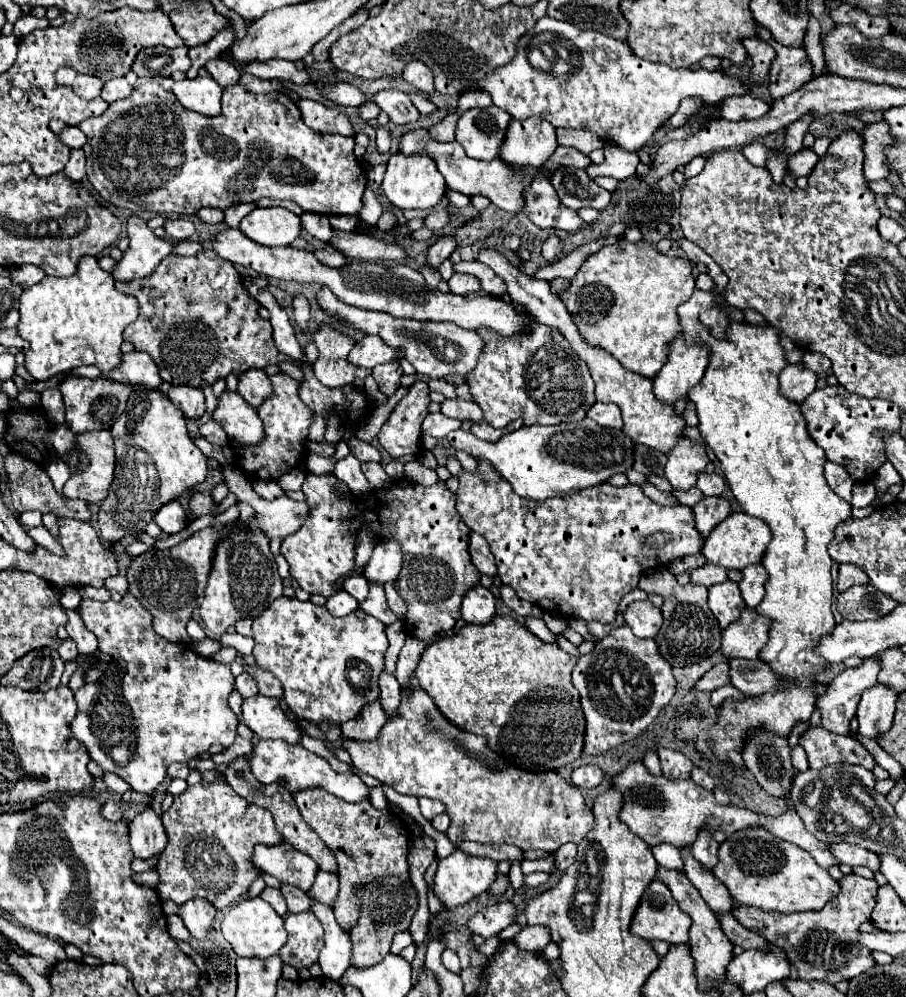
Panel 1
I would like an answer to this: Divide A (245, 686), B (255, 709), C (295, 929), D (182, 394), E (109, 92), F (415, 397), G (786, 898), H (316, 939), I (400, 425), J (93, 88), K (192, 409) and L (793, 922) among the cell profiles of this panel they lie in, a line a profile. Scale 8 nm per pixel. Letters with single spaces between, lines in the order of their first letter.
A
B
C H
D K
E
F I
G
J
L

